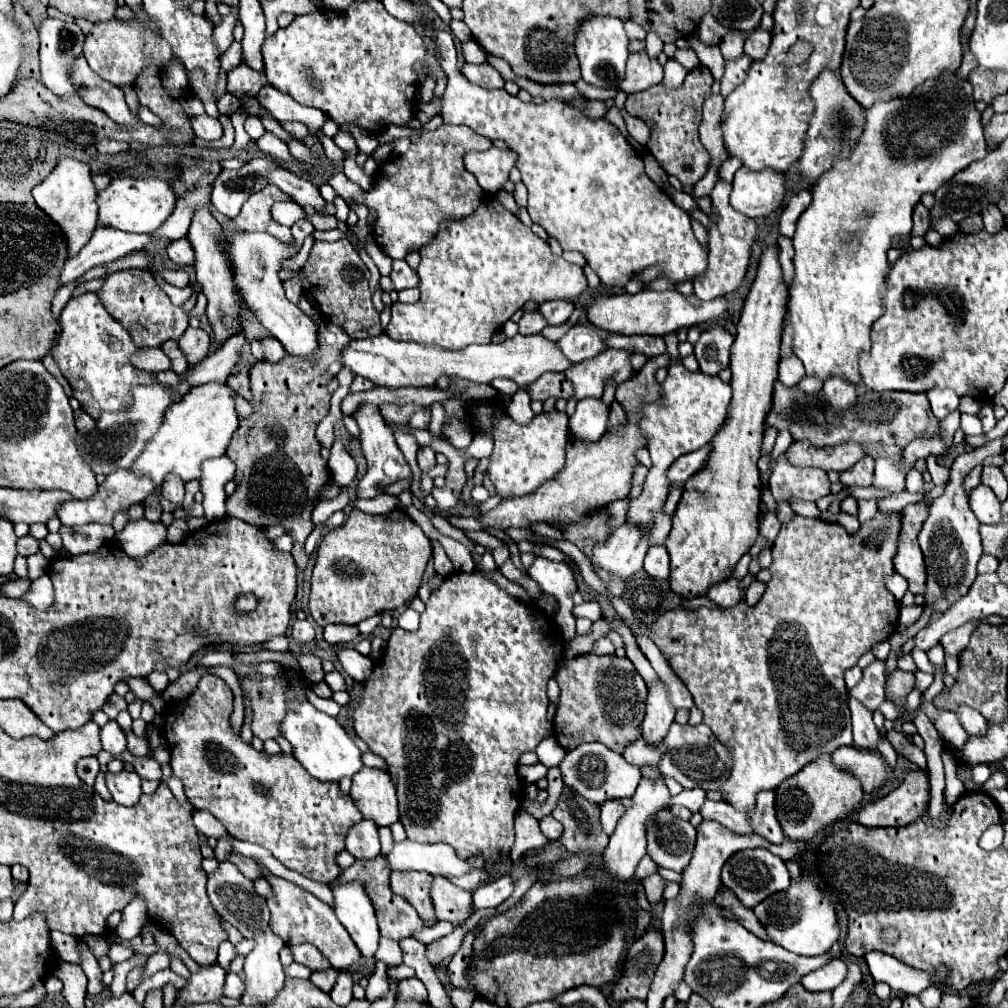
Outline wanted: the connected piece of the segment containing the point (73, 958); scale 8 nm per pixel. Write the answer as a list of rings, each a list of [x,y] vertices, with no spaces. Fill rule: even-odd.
[[[51,932],[51,938],[53,938],[53,948],[55,952],[59,954],[61,960],[65,962],[73,962],[73,964],[79,964],[79,952],[77,952],[77,938],[71,938],[63,932]]]

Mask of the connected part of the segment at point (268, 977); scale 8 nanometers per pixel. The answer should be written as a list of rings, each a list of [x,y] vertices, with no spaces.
[[[271,924],[267,930],[255,934],[253,942],[255,948],[245,956],[243,972],[247,976],[247,990],[241,1002],[247,1006],[265,1006],[285,984],[283,966],[279,962],[279,952],[285,942],[271,930]]]

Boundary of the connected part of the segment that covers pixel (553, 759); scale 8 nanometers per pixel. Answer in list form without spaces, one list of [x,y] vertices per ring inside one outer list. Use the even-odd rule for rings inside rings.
[[[551,736],[551,738],[545,738],[539,746],[537,746],[537,756],[539,756],[539,762],[545,764],[547,768],[551,766],[557,766],[561,762],[561,758],[565,756],[565,750],[559,746],[559,742]]]

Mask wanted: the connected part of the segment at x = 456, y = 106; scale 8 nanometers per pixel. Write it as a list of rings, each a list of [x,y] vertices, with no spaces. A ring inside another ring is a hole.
[[[437,30],[435,44],[439,58],[443,60],[441,68],[449,78],[441,110],[445,124],[465,124],[481,136],[505,140],[509,148],[517,152],[517,168],[521,172],[523,184],[529,190],[527,210],[531,220],[541,224],[549,236],[555,236],[563,250],[579,250],[585,254],[587,264],[597,272],[605,286],[623,288],[633,272],[641,272],[649,266],[659,266],[659,278],[665,278],[673,284],[695,280],[699,274],[705,274],[709,252],[693,236],[689,214],[681,210],[645,174],[643,160],[617,126],[609,124],[607,120],[589,120],[581,110],[557,100],[525,104],[505,90],[487,90],[483,86],[475,86],[463,78],[463,72],[457,66],[457,50],[451,32]]]

